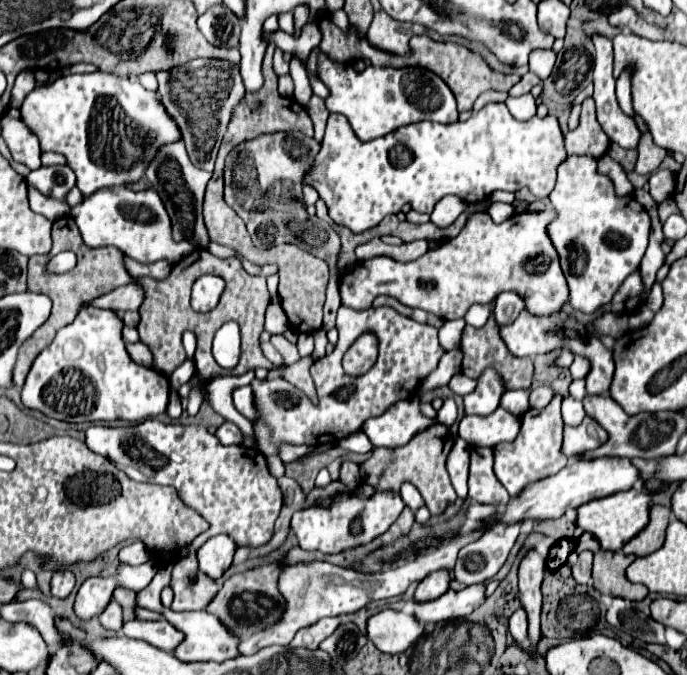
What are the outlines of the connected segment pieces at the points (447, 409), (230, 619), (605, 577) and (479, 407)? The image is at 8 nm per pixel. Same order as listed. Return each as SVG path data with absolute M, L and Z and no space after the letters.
M443 398L443 408L439 410L437 420L441 424L445 424L445 426L455 424L455 420L457 420L457 404L453 402L453 398Z
M269 564L269 566L257 568L257 570L249 570L249 572L231 576L223 584L219 594L213 598L213 602L207 606L207 612L215 614L219 618L219 622L223 626L227 626L229 632L235 636L241 636L239 634L241 626L253 626L253 628L261 630L263 626L277 624L277 620L281 620L281 616L287 608L287 602L277 588L279 572L281 572L279 564Z
M601 550L595 554L593 562L593 586L601 594L625 600L643 600L649 590L643 584L633 584L625 576L625 568L635 560L635 556L625 556L623 552Z
M493 370L483 372L477 382L477 388L465 396L465 414L487 416L487 414L495 412L503 392L505 392L505 388L503 388L497 372L493 372Z

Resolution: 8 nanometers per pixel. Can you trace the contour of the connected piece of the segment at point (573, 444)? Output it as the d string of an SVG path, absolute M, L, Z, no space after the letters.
M587 416L575 428L565 426L565 438L563 438L561 452L567 458L575 458L575 456L581 456L585 452L593 452L595 448L599 448L607 440L609 440L609 434L605 432L605 428L601 424L597 424L597 420Z

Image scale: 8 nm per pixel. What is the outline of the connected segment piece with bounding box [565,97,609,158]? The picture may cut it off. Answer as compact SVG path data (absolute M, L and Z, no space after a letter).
M592 97L582 103L579 126L565 136L565 146L569 154L585 154L591 158L601 158L609 150L609 136L596 118L596 107Z

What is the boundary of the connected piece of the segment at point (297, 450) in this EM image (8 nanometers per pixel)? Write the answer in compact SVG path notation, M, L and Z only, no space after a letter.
M281 446L279 458L281 458L285 464L289 464L289 462L295 462L297 458L305 456L305 454L311 452L311 450L313 450L313 448L309 448L309 446Z

